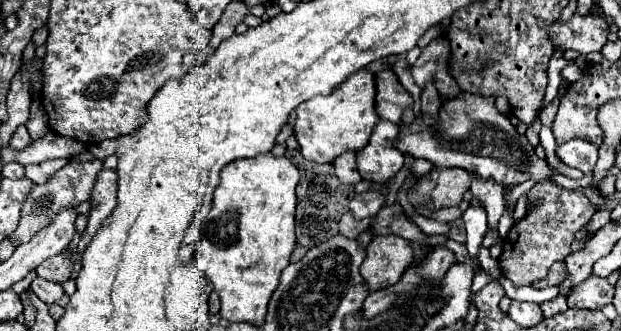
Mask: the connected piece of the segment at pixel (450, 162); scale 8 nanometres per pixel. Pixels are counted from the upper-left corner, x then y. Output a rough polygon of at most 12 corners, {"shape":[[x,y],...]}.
{"shape":[[459,94],[397,148],[501,186],[553,178],[495,108]]}

